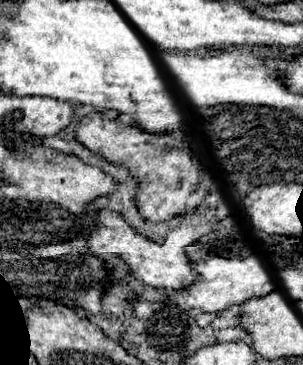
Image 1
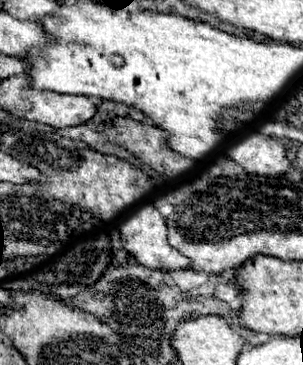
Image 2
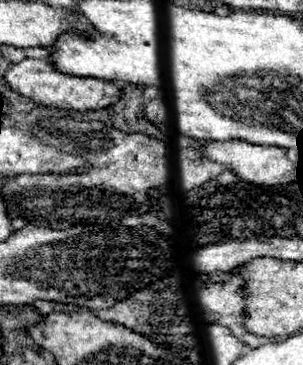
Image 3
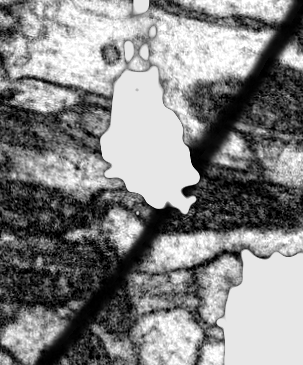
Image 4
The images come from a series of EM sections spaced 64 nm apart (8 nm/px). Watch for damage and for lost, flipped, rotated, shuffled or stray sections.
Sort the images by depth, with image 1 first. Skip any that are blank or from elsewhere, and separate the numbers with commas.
1, 4, 2, 3

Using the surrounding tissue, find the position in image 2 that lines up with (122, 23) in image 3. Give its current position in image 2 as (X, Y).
(116, 40)

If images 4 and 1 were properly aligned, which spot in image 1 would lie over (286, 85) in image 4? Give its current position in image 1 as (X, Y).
(299, 131)

